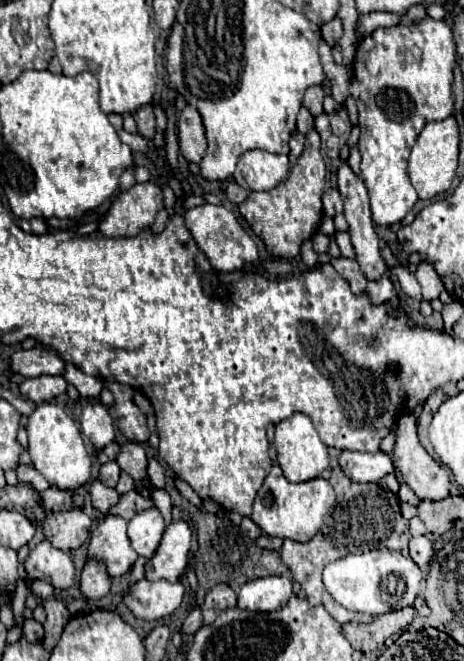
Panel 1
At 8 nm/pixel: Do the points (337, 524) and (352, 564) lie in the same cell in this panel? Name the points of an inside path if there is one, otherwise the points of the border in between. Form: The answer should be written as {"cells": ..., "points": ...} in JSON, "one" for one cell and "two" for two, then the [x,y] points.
{"cells":"two","points":[[336,600],[328,593],[324,585],[322,579],[324,567],[329,562],[341,559],[349,554],[362,554],[367,550],[382,549]]}

